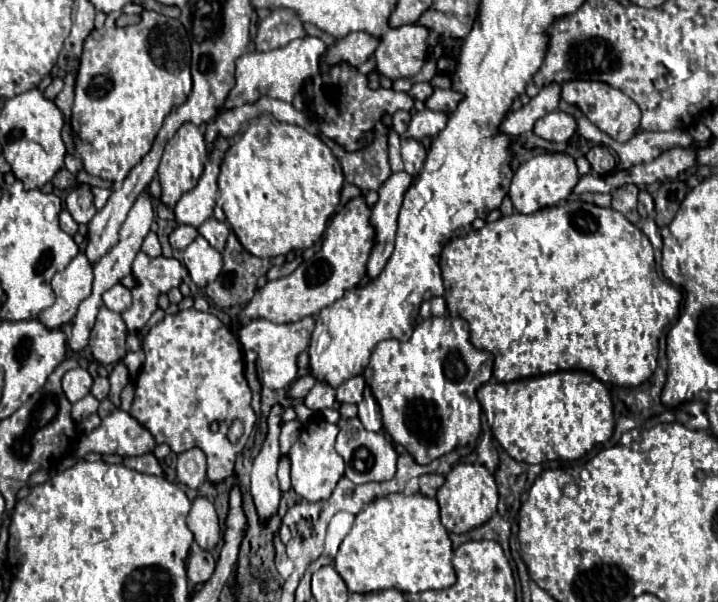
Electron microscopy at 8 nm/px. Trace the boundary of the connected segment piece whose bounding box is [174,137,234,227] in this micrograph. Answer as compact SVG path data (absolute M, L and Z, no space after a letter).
M234 137L232 139L216 139L216 147L208 155L208 163L204 167L200 181L196 183L196 187L192 191L184 193L174 207L174 215L176 215L174 219L178 225L200 227L206 219L212 217L212 209L216 203L216 195L218 195L216 179L218 179L220 163L222 163L226 149L232 143L234 143Z

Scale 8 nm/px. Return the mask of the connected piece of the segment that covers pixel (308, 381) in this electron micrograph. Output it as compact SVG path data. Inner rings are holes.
M304 375L304 377L298 377L292 387L286 391L286 397L288 399L304 399L308 395L308 391L314 387L316 379L312 375Z

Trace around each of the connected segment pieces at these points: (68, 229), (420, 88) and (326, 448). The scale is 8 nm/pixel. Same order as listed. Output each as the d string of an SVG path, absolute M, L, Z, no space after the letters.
M66 209L60 213L60 229L68 235L74 235L78 231L78 223L70 217L70 213Z
M414 83L412 89L408 91L408 95L418 101L426 101L432 95L432 91L434 91L434 87L430 83Z
M314 419L306 423L300 431L298 441L290 447L288 459L292 465L290 477L292 477L292 489L306 501L316 503L324 501L332 495L338 479L344 475L344 461L334 449L334 441L338 435L338 427L324 421L324 419Z

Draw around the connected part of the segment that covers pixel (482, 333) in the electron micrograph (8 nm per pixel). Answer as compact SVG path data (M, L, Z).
M566 199L548 209L536 211L532 215L514 213L508 217L500 217L498 221L486 223L480 231L470 231L464 237L450 239L444 245L444 251L440 253L440 269L442 269L444 287L446 287L444 299L446 299L450 317L466 319L470 325L472 345L476 349L484 349L494 355L494 379L498 383L508 383L508 381L536 377L536 375L554 373L554 371L580 369L580 371L592 373L602 383L620 385L620 387L636 387L654 373L658 339L660 339L664 327L670 325L678 317L680 303L682 303L682 291L656 273L652 245L638 227L634 227L624 215L620 215L614 209L604 209L604 207L598 207L592 203L572 201L572 199Z

